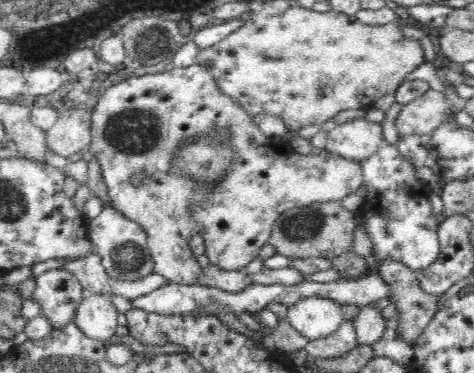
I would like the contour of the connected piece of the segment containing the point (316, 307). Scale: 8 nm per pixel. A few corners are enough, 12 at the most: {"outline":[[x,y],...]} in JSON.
{"outline":[[319,297],[297,300],[287,324],[310,340],[344,321],[341,305]]}

